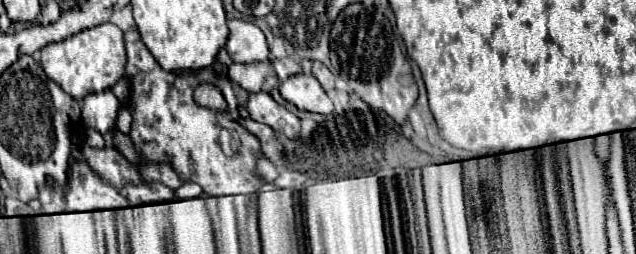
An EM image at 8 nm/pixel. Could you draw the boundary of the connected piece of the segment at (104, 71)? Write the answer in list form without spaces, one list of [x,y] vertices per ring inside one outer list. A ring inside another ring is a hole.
[[[102,23],[92,29],[84,29],[60,43],[46,45],[42,49],[40,63],[52,81],[56,81],[68,95],[80,101],[90,93],[110,89],[124,75],[126,67],[124,33],[114,23]]]

